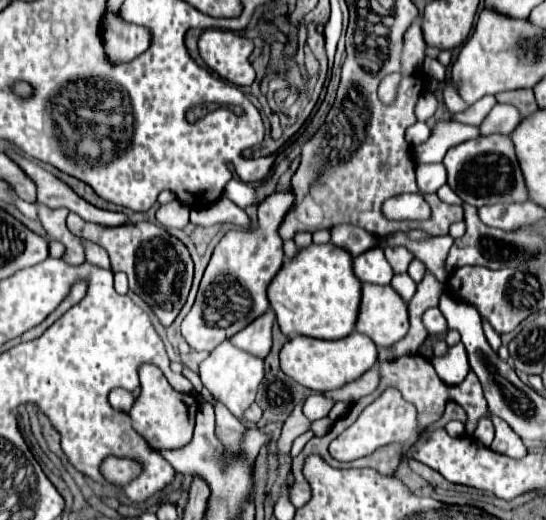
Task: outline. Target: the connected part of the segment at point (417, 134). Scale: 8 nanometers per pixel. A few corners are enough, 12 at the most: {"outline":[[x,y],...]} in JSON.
{"outline":[[415,123],[407,129],[409,145],[427,141],[431,129],[427,123]]}

